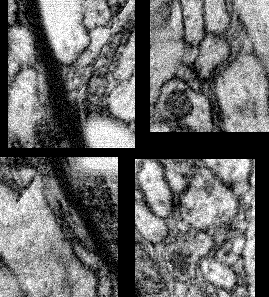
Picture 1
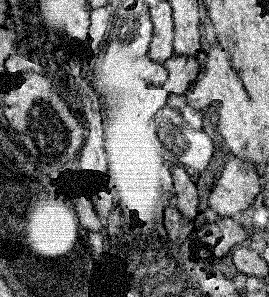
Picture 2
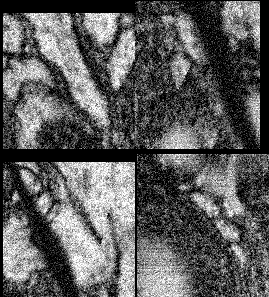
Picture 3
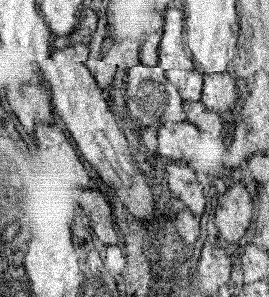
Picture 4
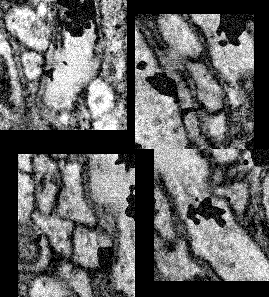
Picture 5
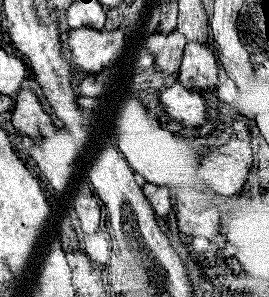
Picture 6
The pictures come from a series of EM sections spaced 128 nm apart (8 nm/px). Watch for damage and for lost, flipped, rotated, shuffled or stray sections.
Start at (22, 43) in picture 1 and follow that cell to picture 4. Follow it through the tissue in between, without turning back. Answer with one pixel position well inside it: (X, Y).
(30, 104)

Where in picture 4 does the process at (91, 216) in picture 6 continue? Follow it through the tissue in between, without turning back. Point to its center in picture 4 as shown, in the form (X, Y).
(94, 203)

